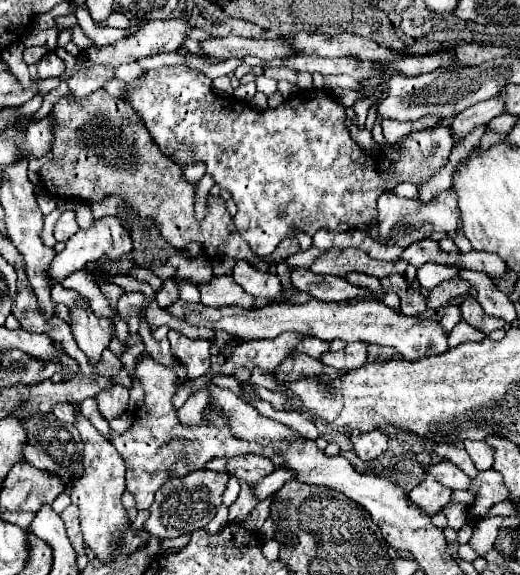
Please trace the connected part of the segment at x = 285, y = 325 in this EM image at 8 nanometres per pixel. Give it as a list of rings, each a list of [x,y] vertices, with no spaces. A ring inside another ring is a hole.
[[[309,300],[305,304],[291,304],[279,302],[265,308],[207,308],[203,304],[189,304],[189,302],[173,302],[167,308],[171,316],[181,318],[193,326],[207,326],[211,330],[225,330],[241,340],[253,338],[275,338],[285,330],[295,330],[305,336],[315,336],[321,340],[343,340],[343,342],[371,342],[381,346],[393,346],[405,360],[419,360],[423,356],[443,354],[447,352],[447,334],[441,330],[439,322],[435,320],[421,320],[405,314],[395,314],[389,306],[377,300],[359,300],[359,302],[321,302]]]

